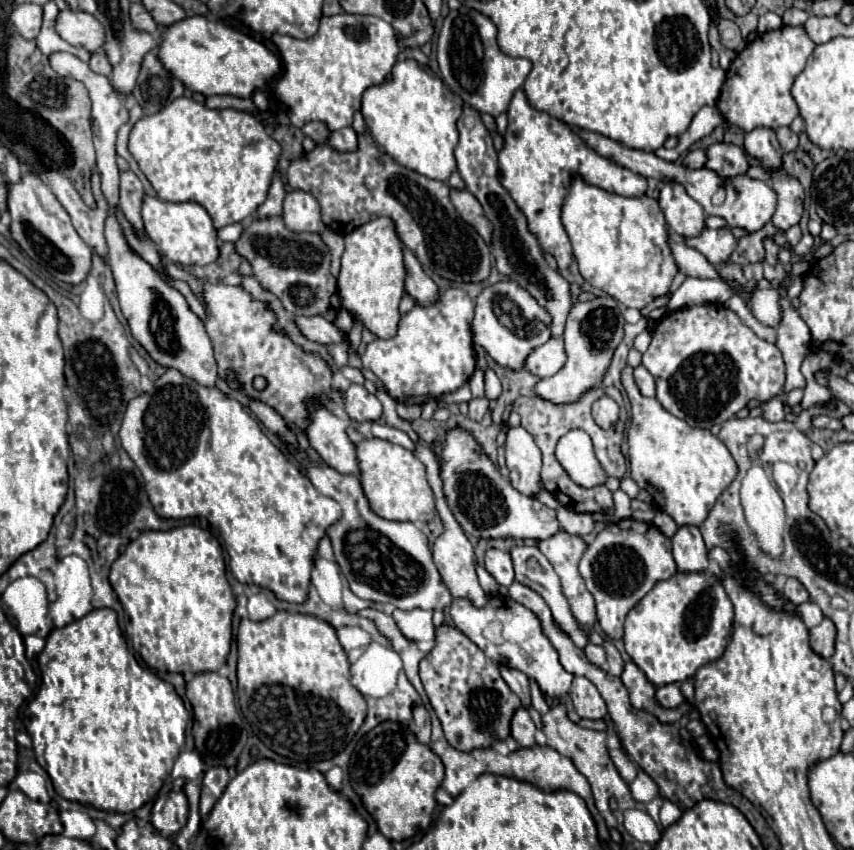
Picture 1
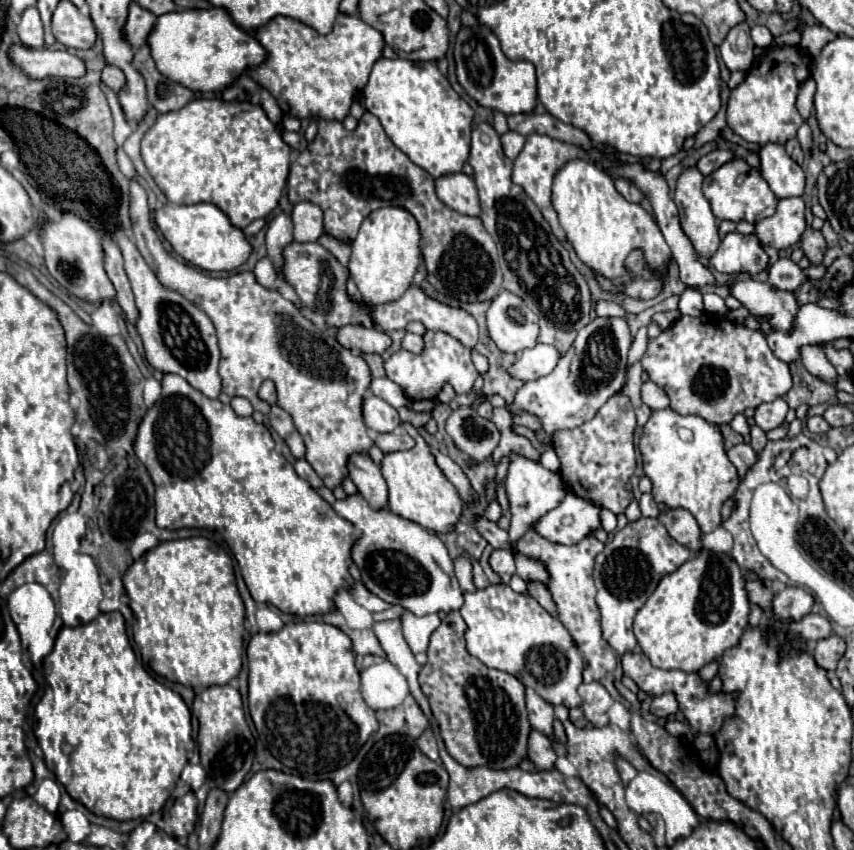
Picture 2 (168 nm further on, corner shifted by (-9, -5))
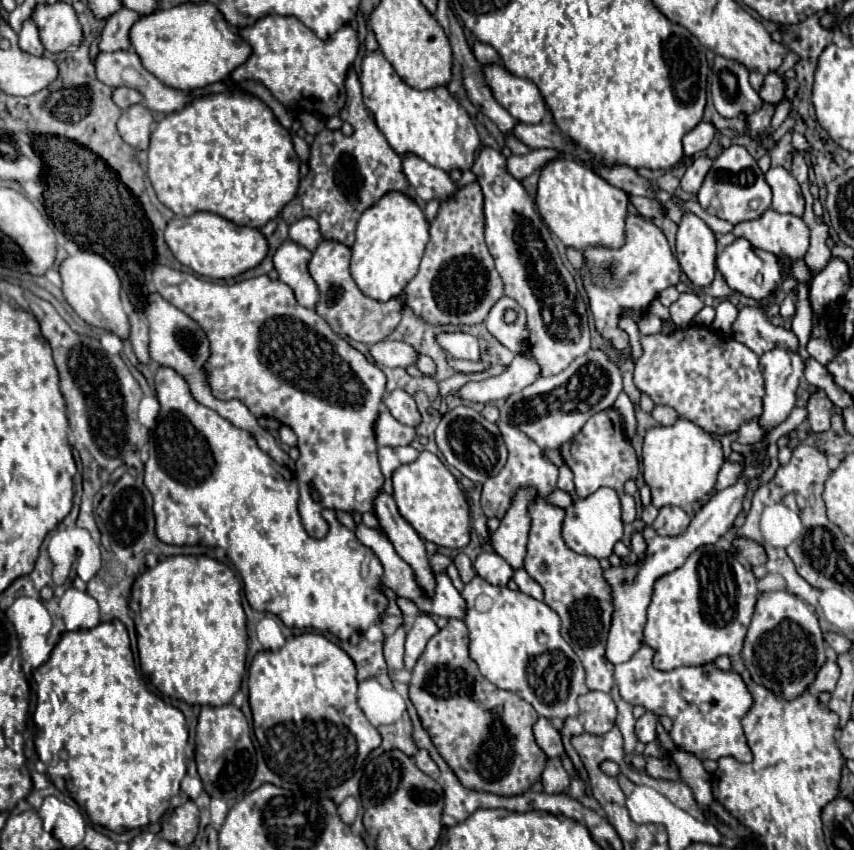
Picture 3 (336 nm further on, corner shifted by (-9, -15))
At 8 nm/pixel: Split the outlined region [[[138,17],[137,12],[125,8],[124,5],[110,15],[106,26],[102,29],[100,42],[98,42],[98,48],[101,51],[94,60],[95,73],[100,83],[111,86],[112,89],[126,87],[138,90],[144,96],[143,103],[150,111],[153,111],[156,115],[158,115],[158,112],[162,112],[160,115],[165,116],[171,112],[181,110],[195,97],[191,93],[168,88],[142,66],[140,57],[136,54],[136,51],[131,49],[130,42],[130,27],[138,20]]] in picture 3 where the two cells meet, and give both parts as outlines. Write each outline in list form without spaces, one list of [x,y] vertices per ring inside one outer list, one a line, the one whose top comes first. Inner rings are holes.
[[[124,5],[116,9],[102,29],[100,42],[98,42],[99,50],[112,53],[131,49],[130,27],[138,20],[138,17],[137,12],[125,8]]]
[[[133,49],[120,50],[118,52],[106,53],[101,52],[96,56],[94,60],[95,73],[100,80],[100,83],[111,86],[112,89],[119,87],[134,88],[138,90],[142,96],[144,96],[144,105],[158,115],[158,112],[162,112],[160,115],[165,116],[171,112],[181,110],[184,106],[187,106],[192,100],[195,99],[191,93],[186,93],[181,90],[173,90],[168,88],[153,76],[140,61],[140,57]]]

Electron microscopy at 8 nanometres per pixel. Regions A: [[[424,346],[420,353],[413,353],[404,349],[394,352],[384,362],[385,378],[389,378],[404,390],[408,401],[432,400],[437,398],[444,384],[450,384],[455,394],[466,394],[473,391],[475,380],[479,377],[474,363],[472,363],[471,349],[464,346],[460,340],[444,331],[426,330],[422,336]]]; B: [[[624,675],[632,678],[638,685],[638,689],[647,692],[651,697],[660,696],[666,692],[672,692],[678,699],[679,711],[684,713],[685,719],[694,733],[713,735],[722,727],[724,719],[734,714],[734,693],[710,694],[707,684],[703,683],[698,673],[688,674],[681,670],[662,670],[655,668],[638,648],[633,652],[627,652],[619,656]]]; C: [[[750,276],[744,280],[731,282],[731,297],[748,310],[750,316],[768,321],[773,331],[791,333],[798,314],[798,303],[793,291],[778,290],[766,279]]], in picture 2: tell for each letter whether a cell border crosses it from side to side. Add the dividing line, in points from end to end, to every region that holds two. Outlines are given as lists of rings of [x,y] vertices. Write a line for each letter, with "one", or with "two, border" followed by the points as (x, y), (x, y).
A: one
B: one
C: one

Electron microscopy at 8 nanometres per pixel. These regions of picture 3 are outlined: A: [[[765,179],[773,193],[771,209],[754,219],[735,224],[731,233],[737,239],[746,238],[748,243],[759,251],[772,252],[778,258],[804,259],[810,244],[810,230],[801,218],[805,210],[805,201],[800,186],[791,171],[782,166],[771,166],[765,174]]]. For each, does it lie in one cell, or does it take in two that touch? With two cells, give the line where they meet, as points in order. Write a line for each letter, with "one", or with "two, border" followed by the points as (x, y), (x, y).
A: two, border (770, 209), (781, 213), (791, 213), (800, 217)

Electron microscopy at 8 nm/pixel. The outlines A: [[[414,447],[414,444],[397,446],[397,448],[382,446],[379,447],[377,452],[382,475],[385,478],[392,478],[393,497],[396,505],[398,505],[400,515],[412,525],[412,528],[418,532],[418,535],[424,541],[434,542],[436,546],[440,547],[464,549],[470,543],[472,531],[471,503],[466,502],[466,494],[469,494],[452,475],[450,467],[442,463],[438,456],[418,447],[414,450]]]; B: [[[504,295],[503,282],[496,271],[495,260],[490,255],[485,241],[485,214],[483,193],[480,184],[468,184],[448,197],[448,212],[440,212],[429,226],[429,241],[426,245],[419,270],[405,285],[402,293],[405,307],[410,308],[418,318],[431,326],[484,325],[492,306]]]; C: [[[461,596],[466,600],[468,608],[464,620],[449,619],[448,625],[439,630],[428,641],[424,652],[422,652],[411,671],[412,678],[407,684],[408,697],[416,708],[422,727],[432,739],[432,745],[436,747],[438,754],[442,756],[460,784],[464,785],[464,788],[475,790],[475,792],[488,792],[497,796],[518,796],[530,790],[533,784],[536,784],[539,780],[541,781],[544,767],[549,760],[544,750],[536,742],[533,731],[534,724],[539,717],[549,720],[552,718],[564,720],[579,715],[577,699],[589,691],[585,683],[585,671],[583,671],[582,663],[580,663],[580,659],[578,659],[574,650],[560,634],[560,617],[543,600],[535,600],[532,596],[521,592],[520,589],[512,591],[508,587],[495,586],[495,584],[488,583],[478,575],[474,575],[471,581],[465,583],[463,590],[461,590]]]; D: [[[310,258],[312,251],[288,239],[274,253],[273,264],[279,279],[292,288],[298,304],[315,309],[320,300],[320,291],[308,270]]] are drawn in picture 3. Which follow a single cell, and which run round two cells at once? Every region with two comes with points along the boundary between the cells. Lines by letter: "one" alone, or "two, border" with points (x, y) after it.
A: two, border (420, 449), (415, 459), (400, 465), (391, 476)
B: one
C: two, border (462, 621), (468, 630), (469, 655), (479, 671), (496, 686), (518, 694), (539, 716)
D: one

